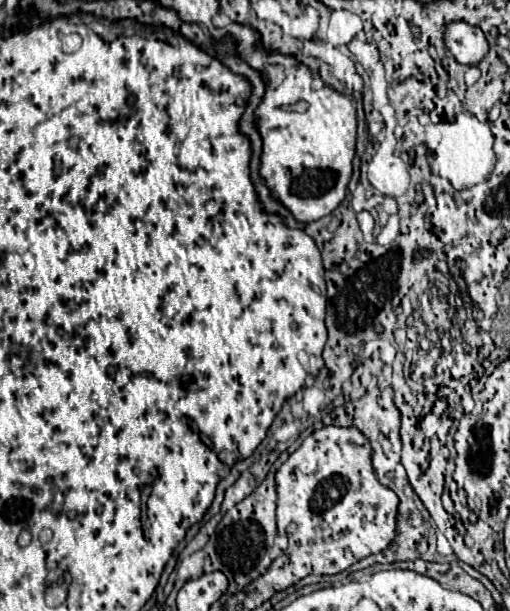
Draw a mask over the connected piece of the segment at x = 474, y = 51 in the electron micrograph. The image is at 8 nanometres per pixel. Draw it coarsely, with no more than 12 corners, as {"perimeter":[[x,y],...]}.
{"perimeter":[[461,21],[445,29],[445,45],[463,65],[489,51],[483,31]]}

